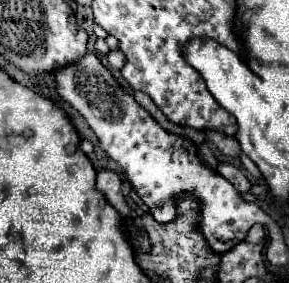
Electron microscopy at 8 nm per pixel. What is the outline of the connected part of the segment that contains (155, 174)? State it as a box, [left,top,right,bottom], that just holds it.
[52,53,266,255]

